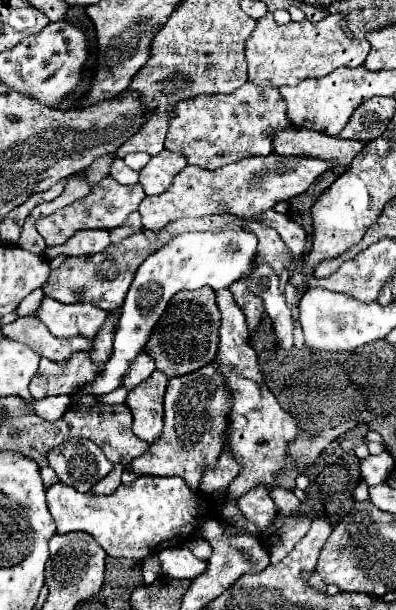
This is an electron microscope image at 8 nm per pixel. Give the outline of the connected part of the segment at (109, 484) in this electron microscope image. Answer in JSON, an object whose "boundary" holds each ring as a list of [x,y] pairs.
{"boundary":[[[114,464],[112,472],[92,488],[92,494],[104,494],[104,496],[106,496],[106,494],[112,494],[112,492],[120,486],[120,476],[122,476],[124,470],[126,470],[126,468],[124,468],[122,464]]]}

